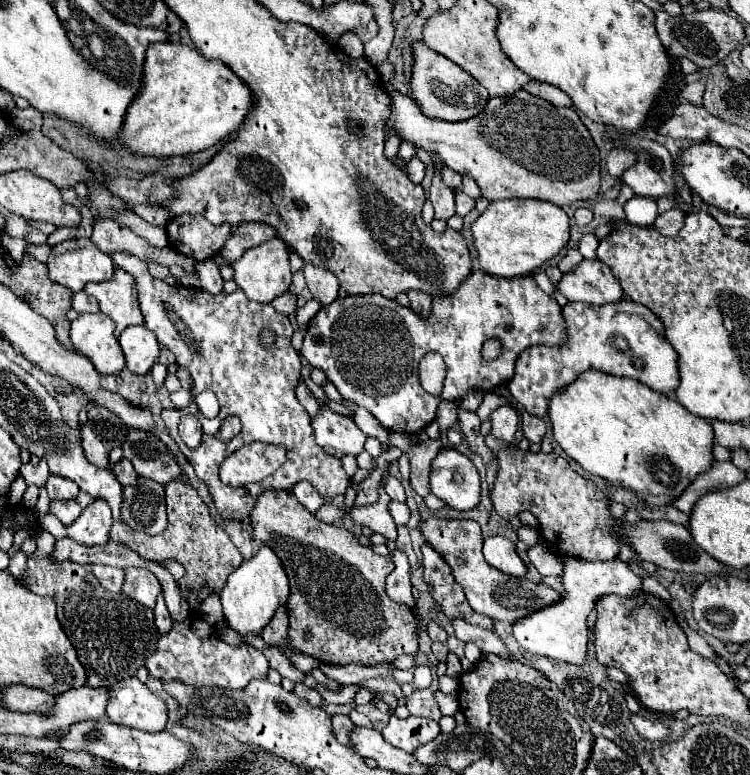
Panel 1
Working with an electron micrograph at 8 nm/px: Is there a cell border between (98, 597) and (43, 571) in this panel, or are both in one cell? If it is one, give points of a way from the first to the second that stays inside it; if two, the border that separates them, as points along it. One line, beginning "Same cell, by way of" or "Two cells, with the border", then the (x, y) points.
Same cell, by way of (71, 584)

